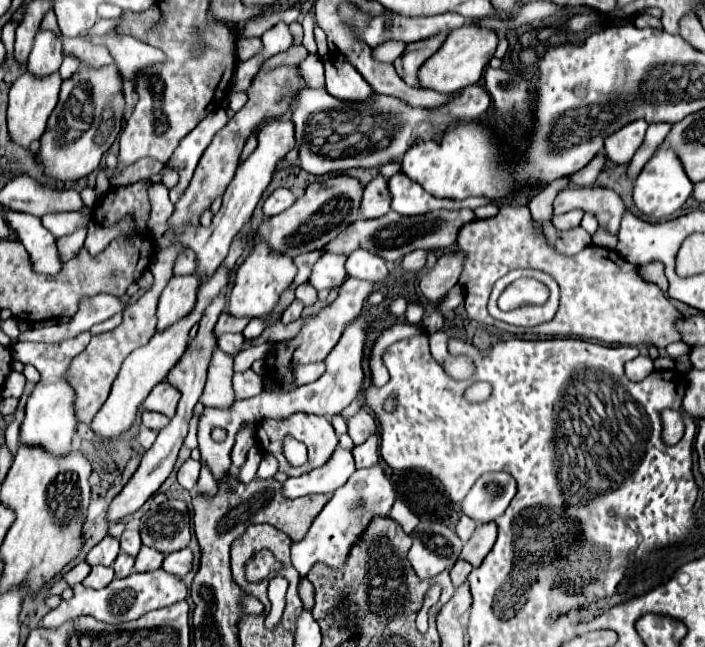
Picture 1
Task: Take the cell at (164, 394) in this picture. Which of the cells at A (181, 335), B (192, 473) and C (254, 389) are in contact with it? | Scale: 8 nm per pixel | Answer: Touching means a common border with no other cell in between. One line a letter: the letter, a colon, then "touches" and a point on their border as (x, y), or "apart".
A: touches (150, 392)
B: apart
C: apart

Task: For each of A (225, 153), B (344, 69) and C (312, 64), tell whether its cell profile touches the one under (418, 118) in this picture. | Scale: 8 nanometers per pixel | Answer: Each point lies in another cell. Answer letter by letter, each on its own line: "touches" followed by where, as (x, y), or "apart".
A: touches (295, 100)
B: touches (347, 101)
C: touches (315, 87)

